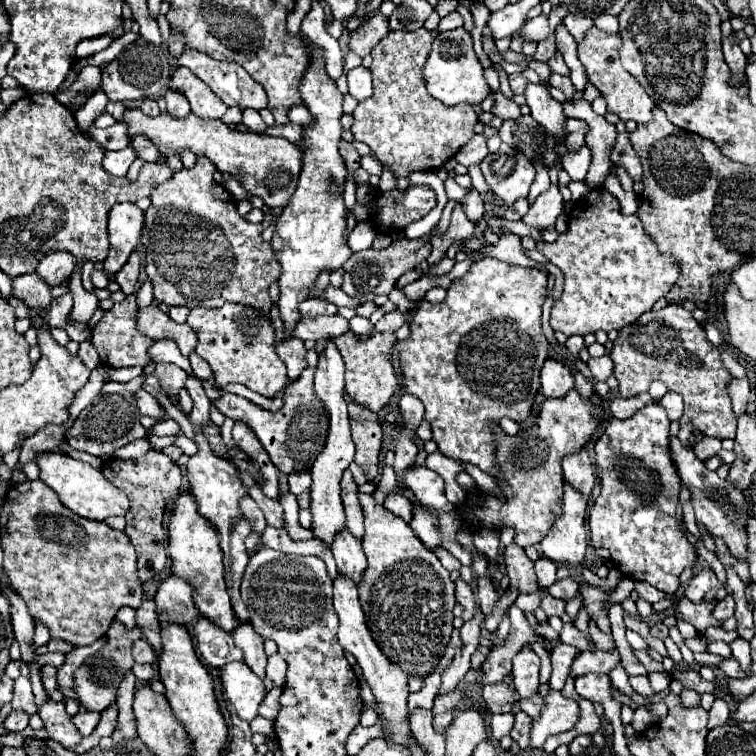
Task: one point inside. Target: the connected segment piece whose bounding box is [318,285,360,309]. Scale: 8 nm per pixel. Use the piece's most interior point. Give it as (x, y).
(335, 295)

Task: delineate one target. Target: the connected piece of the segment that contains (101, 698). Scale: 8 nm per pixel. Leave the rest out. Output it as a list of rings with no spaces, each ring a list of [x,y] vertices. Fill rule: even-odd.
[[[114,619],[112,627],[108,629],[108,643],[92,657],[88,657],[84,661],[84,665],[76,671],[74,675],[74,691],[76,691],[76,699],[86,705],[88,711],[104,711],[106,707],[110,707],[116,701],[116,693],[118,693],[118,685],[124,677],[126,671],[132,669],[134,665],[134,657],[132,657],[132,643],[136,639],[142,637],[142,631],[138,627],[134,629],[126,629],[118,619]]]

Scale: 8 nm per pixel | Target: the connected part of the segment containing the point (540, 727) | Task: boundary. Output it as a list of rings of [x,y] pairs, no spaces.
[[[550,689],[550,693],[544,699],[544,707],[540,713],[540,719],[532,721],[530,731],[530,749],[538,749],[544,745],[544,741],[550,735],[570,731],[576,721],[580,719],[578,703],[572,699],[564,699],[560,691]]]

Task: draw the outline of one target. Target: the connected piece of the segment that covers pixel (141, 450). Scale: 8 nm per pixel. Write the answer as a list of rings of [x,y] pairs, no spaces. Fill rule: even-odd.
[[[141,439],[117,449],[114,452],[114,457],[118,459],[138,458],[144,456],[150,448],[148,440]]]

